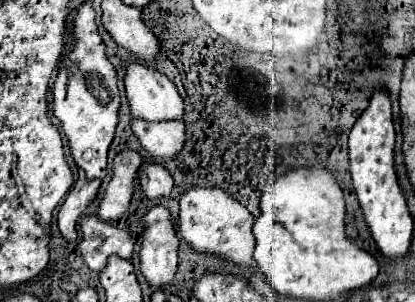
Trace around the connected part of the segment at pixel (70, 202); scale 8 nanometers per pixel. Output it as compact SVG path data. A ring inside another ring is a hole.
M78 172L78 180L74 182L70 194L66 196L60 212L58 212L58 228L60 234L68 240L74 242L76 240L76 226L80 222L80 218L86 214L86 208L92 204L92 200L96 198L100 188L100 180L86 180L84 172Z

